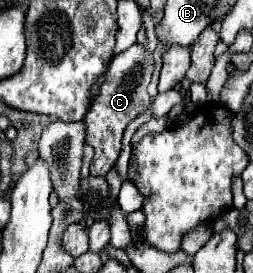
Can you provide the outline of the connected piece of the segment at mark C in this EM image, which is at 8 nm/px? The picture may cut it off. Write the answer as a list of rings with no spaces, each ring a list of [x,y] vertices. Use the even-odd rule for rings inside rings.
[[[131,45],[127,51],[115,55],[109,65],[107,79],[99,89],[97,99],[93,101],[91,109],[85,115],[87,123],[87,139],[85,143],[95,147],[95,157],[91,161],[91,175],[105,175],[121,153],[121,137],[127,125],[147,109],[149,95],[147,83],[153,75],[153,57],[145,45]]]

